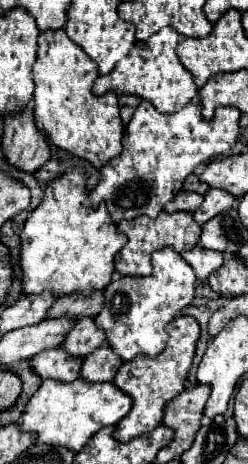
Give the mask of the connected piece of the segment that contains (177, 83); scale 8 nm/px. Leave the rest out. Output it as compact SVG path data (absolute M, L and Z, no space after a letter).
M163 28L161 32L149 36L149 40L137 42L133 46L133 52L129 52L129 56L125 56L113 68L113 72L109 72L107 76L101 76L95 82L95 90L93 90L95 96L101 96L105 92L133 94L143 100L149 100L161 114L173 114L181 110L197 96L197 86L191 74L179 62L179 56L175 52L177 42L179 42L179 36L177 32L173 32L173 28Z

